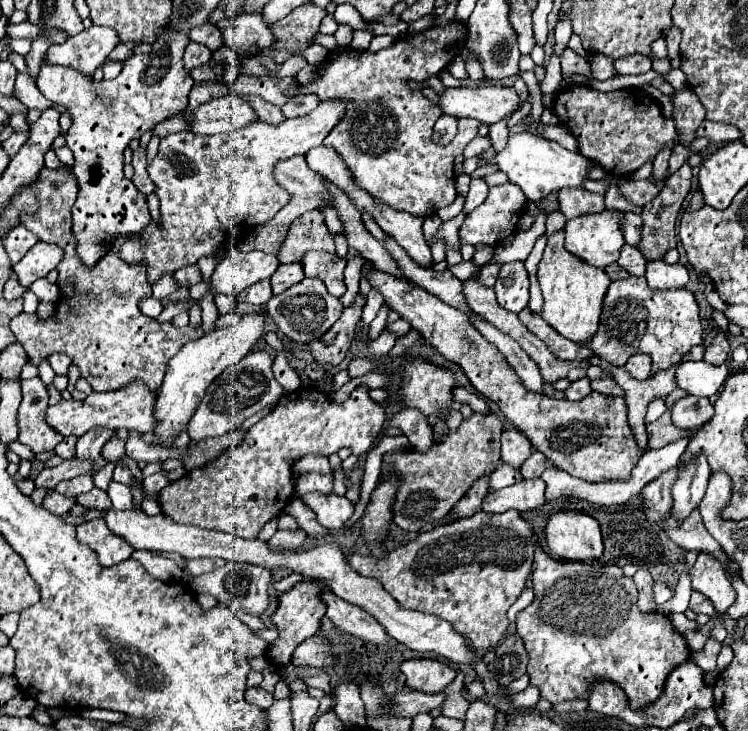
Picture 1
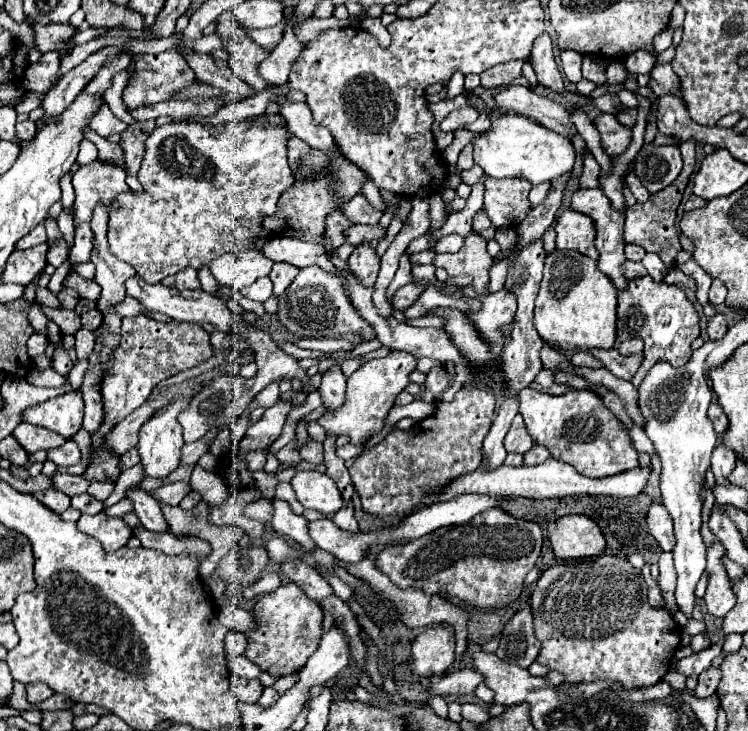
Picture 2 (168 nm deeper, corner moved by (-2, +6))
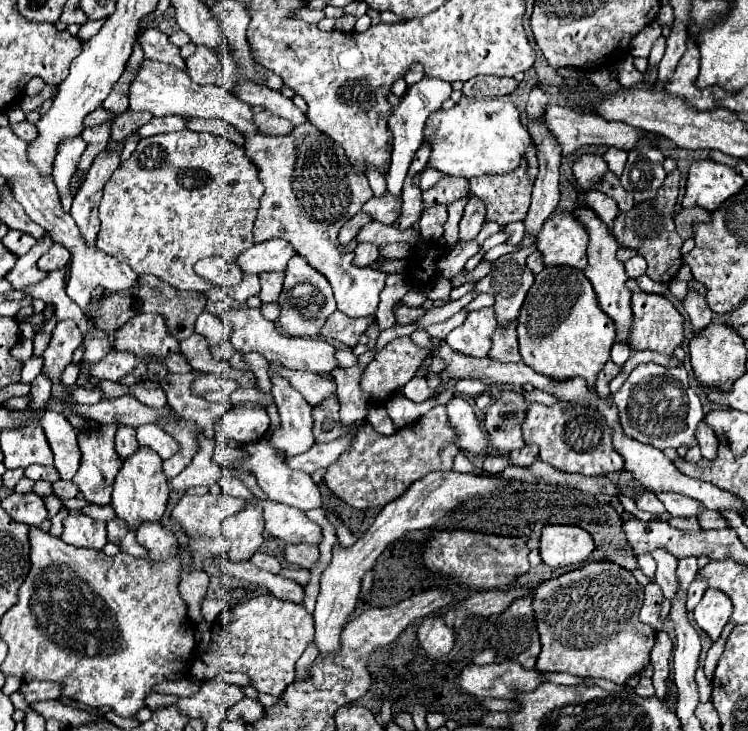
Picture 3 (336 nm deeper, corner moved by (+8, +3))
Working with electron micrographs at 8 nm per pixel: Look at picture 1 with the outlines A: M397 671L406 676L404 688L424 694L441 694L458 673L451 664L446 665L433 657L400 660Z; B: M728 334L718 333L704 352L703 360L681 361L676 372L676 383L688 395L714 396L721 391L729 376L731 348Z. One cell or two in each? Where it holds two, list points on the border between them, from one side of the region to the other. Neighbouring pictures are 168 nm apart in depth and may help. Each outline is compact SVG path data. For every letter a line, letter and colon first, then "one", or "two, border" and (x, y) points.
A: one
B: two, border (703, 358), (712, 365), (728, 362)

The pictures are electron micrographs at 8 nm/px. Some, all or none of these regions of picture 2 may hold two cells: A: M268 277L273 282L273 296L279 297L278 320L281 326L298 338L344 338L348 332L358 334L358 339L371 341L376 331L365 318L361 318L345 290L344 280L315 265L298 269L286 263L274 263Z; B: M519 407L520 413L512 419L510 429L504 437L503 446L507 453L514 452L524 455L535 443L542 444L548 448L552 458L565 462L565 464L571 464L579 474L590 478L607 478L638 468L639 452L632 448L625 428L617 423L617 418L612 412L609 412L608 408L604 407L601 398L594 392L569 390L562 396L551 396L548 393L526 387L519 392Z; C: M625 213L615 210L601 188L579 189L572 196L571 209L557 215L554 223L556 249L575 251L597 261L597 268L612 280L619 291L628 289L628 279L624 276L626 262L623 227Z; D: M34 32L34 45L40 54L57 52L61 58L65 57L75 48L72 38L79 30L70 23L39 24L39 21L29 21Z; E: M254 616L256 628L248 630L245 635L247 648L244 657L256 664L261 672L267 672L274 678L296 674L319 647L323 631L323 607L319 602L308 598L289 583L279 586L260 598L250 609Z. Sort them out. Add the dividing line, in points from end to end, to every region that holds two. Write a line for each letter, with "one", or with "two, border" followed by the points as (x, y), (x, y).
A: two, border (299, 269), (290, 283), (279, 297)
B: two, border (520, 412), (526, 431), (534, 443)
C: two, border (571, 209), (581, 211), (591, 219), (595, 228), (594, 246), (598, 253), (597, 260)
D: one
E: one

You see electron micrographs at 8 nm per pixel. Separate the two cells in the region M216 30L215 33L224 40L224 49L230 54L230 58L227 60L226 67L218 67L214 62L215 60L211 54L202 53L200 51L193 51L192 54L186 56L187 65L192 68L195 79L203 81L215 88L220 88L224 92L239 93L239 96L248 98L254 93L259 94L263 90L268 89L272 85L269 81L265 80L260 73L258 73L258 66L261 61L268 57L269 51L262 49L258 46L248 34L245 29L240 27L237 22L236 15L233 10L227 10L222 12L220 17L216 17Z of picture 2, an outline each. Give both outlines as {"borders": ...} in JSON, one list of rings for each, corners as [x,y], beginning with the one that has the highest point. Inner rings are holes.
{"borders":[[[[233,10],[222,12],[215,22],[215,33],[224,40],[224,49],[230,54],[227,66],[232,68],[234,74],[248,84],[255,94],[271,87],[269,81],[258,73],[258,66],[268,57],[269,51],[262,49],[246,34],[245,29],[238,24]]],[[[193,51],[186,56],[187,65],[192,68],[195,79],[203,81],[215,88],[220,88],[224,92],[239,93],[239,96],[248,98],[255,92],[234,74],[229,66],[218,67],[211,54]]]]}

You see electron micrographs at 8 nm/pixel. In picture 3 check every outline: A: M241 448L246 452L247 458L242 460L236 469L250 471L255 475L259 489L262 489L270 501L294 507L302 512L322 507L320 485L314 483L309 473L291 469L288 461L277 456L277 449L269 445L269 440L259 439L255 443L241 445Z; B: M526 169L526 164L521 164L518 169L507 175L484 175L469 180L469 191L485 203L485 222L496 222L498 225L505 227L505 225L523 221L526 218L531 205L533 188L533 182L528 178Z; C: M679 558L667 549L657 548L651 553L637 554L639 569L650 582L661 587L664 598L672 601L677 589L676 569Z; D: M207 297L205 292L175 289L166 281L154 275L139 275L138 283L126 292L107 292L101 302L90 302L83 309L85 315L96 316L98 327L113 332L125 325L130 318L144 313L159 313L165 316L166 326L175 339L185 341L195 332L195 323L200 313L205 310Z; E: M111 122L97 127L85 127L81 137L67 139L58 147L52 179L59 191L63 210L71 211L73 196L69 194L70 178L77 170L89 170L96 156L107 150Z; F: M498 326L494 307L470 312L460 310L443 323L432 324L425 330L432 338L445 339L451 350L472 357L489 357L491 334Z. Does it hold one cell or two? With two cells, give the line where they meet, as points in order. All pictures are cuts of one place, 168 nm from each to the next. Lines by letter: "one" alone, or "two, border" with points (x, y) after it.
A: one
B: one
C: two, border (650, 553), (656, 565), (654, 571), (655, 581)
D: one
E: two, border (81, 137), (86, 146), (78, 159), (77, 169)
F: two, border (468, 312), (465, 318), (445, 338)

